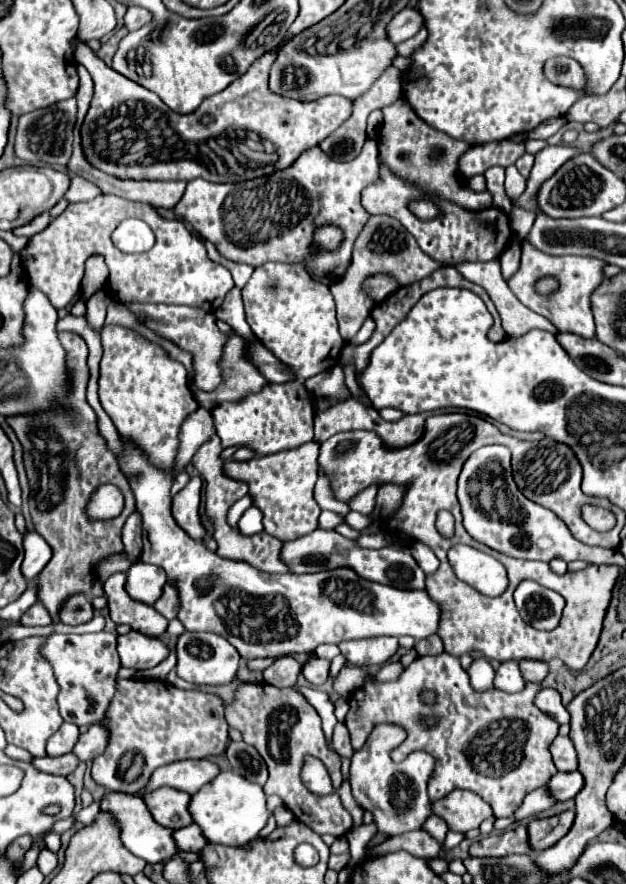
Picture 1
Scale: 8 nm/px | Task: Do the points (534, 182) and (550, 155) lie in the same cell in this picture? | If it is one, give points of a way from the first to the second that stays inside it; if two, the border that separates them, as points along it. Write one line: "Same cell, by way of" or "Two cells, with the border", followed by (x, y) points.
Same cell, by way of (544, 169)

